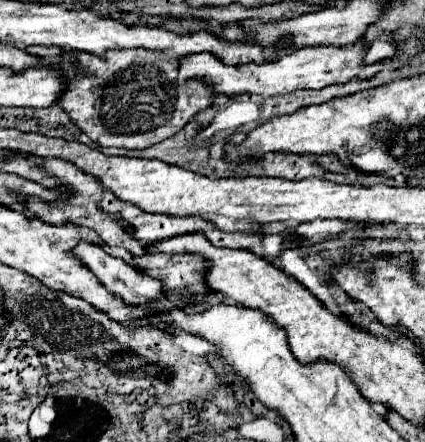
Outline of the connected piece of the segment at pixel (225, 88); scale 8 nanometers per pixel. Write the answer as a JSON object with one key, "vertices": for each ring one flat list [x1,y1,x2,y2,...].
{"vertices":[[355,42,351,46,309,46,283,54,283,58,265,64,245,64,245,66,227,66,217,60,213,54,193,54,181,60,179,84,189,78,203,78,217,94,239,96,239,94,259,94,259,96,277,96,291,94,297,90,321,90,331,84,345,84,353,80,353,70,363,66,369,42]]}

